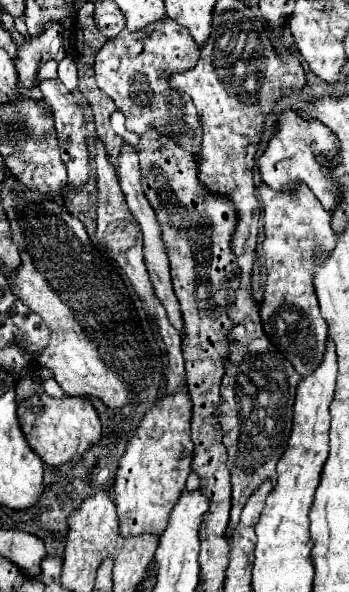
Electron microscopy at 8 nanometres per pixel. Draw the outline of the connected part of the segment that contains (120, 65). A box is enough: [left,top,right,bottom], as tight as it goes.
[96,18,202,160]

